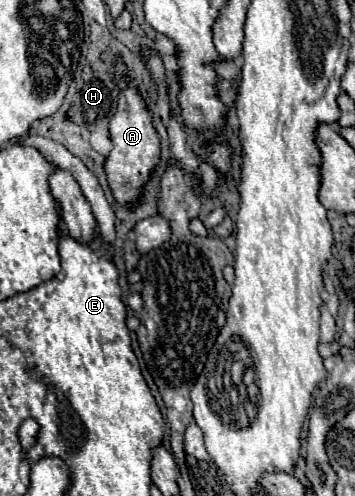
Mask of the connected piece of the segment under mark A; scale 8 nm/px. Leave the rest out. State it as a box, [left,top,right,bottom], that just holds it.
[104,82,160,204]

